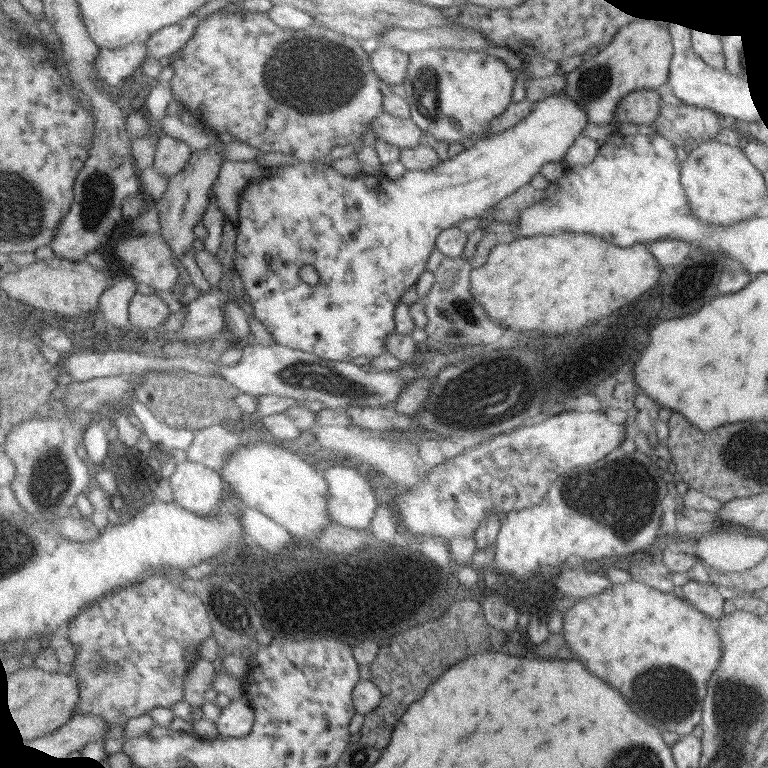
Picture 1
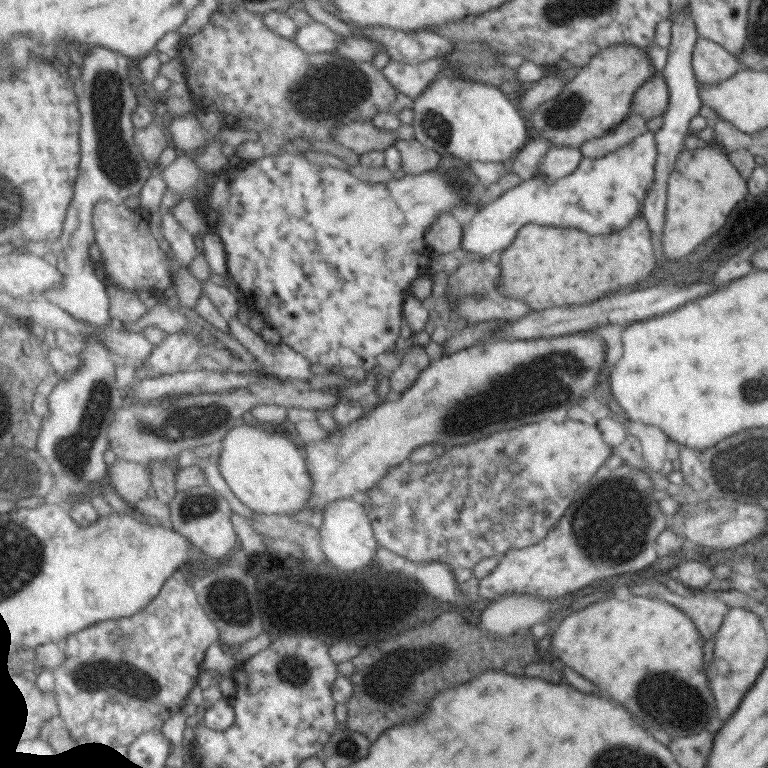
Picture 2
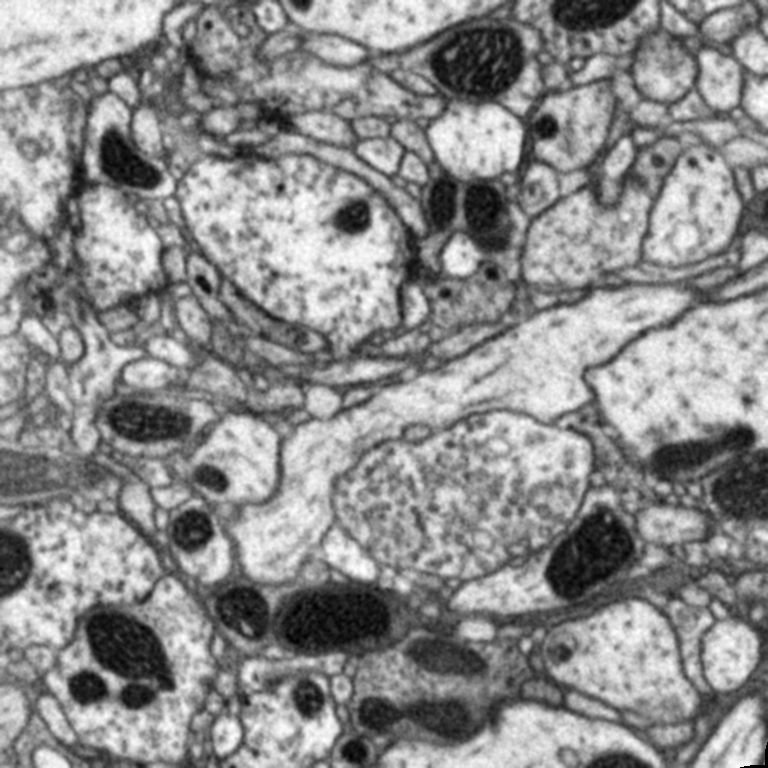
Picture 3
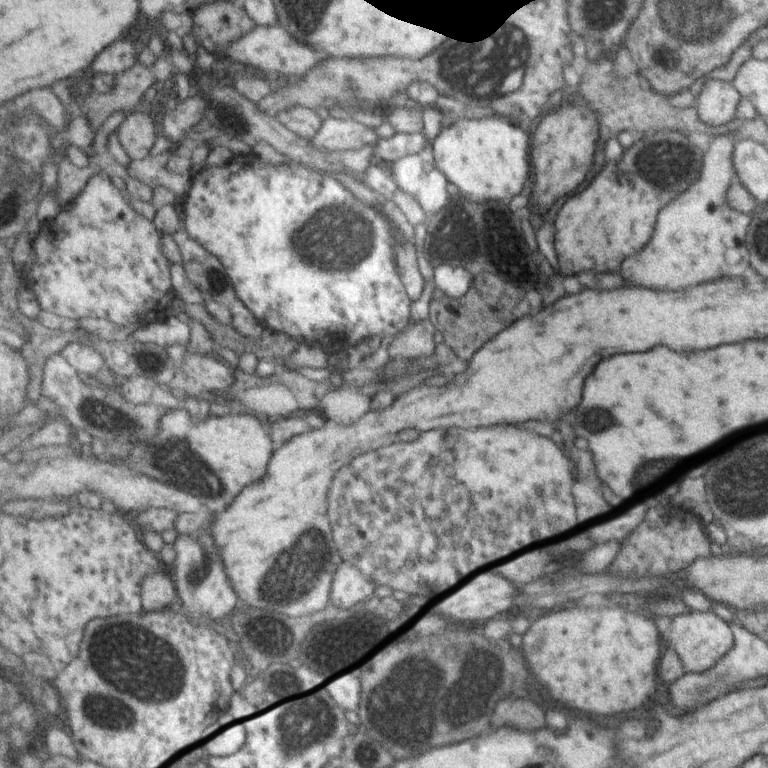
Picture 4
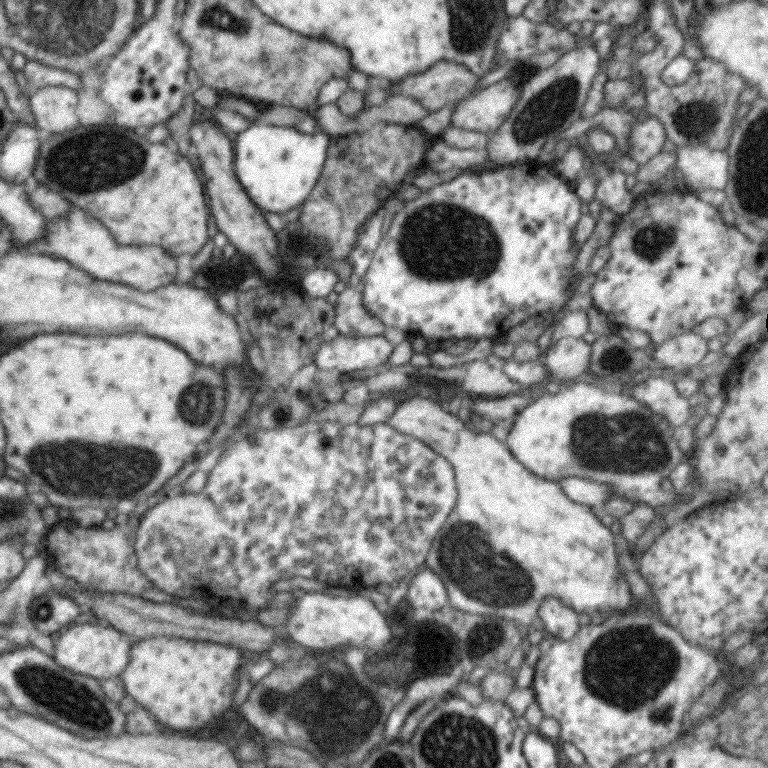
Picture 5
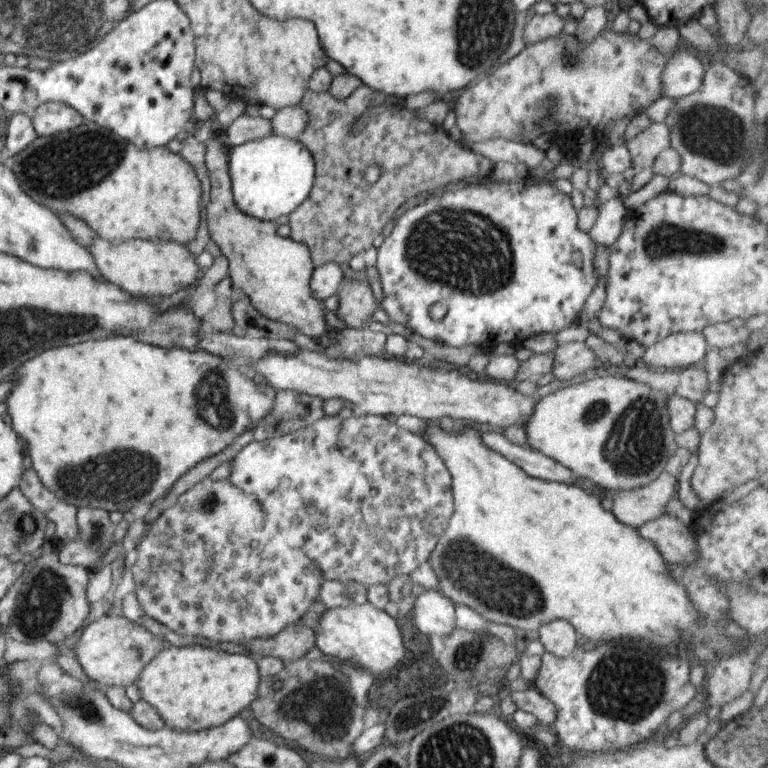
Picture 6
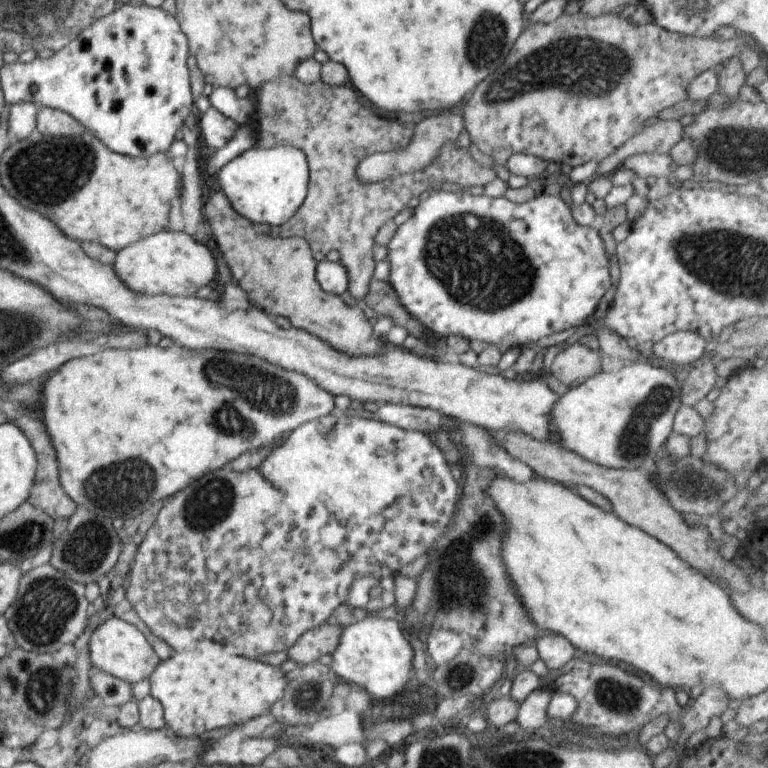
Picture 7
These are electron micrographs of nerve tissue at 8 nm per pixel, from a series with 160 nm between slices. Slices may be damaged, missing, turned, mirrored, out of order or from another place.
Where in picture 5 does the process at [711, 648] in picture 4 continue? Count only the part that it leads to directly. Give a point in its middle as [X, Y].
[97, 651]

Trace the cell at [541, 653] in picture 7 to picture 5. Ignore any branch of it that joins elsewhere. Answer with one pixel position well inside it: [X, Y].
[559, 622]

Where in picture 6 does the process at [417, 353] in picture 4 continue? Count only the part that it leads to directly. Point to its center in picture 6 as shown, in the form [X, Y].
[341, 216]

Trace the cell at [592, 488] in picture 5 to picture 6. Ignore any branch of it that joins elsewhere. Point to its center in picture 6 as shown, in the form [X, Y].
[537, 466]

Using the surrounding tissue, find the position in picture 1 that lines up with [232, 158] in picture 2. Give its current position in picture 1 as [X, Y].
[234, 154]

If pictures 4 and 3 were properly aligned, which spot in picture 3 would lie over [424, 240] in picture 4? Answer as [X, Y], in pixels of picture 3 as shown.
[421, 234]

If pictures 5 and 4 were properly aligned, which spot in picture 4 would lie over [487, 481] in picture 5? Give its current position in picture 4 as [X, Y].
[287, 494]

